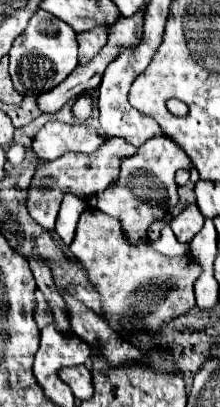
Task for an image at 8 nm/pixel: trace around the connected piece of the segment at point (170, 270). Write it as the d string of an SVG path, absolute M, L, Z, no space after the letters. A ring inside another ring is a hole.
M85 209L81 213L77 231L75 231L75 239L69 245L69 251L81 261L89 281L101 293L101 309L121 329L151 329L151 331L155 331L171 317L185 313L195 305L193 283L201 273L197 261L191 255L165 257L149 247L129 247L121 235L121 223L115 217L109 217L99 209Z

